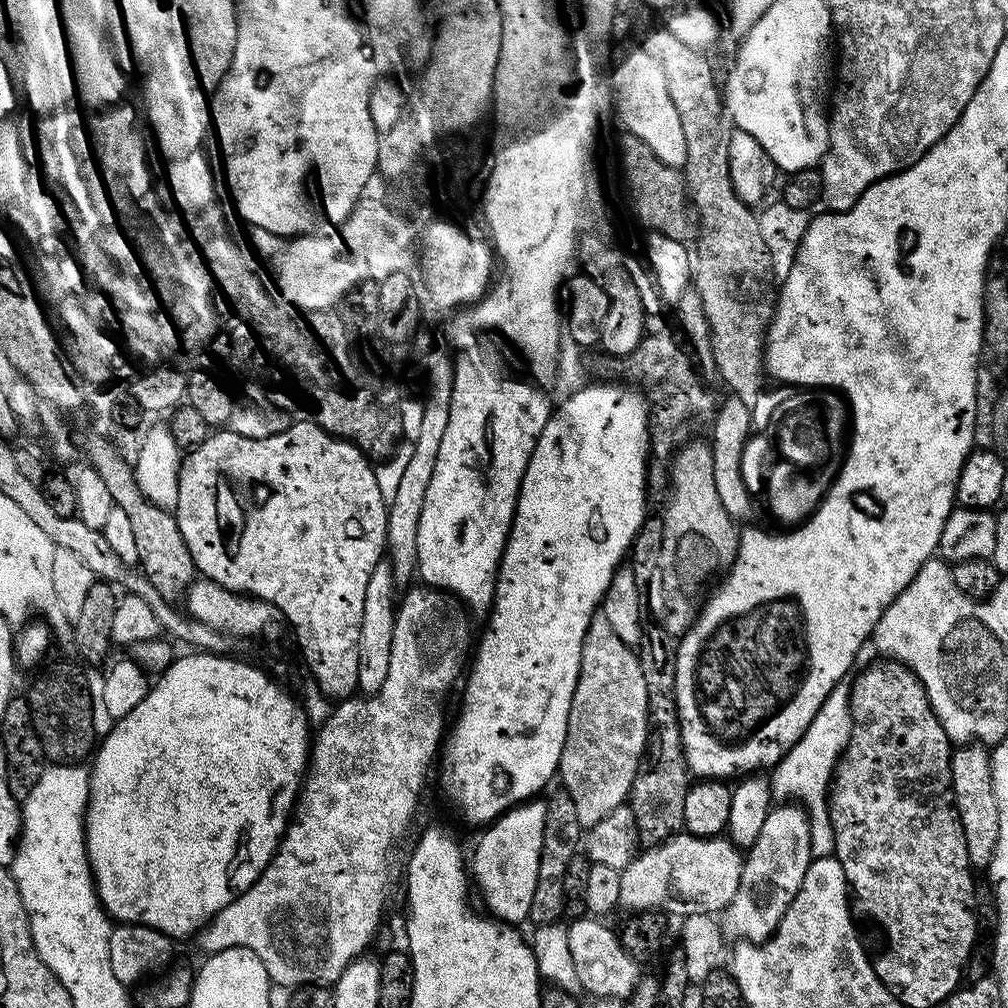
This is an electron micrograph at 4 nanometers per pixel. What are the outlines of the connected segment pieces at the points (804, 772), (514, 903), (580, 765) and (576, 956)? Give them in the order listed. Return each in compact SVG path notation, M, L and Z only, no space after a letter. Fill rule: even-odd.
M851 683L836 684L834 690L830 690L826 702L822 702L822 706L818 706L818 714L814 714L810 726L806 726L806 734L802 734L802 738L798 738L798 742L794 742L794 746L789 748L770 772L773 801L799 802L804 811L808 813L810 846L813 857L816 858L833 855L836 851L834 826L830 822L828 802L836 761L844 753L852 729L850 698L848 697L850 693L852 693Z
M533 798L504 812L483 829L476 849L470 852L470 876L484 895L484 904L495 919L520 926L530 914L534 886L538 886L538 862L542 858L542 834L546 830L547 803Z
M597 614L592 617L590 626L586 630L586 638L582 642L582 662L580 663L580 673L578 682L574 686L574 698L570 698L570 714L568 715L568 725L566 726L566 742L562 746L560 755L560 766L558 769L558 780L561 780L563 791L567 792L568 797L574 802L574 810L578 813L578 822L581 829L587 830L593 828L610 810L614 810L620 804L625 803L632 795L632 783L634 778L640 772L642 761L645 759L644 747L650 744L650 721L648 719L648 696L646 690L646 681L642 674L640 657L634 651L633 645L622 642L618 634L614 632L614 626L610 626L610 621L603 614Z
M587 918L588 920L576 920L567 925L571 957L574 960L574 968L585 993L592 998L611 998L623 1001L636 989L636 982L642 972L638 970L637 961L626 954L626 950L620 945L617 933L611 932L600 918Z

